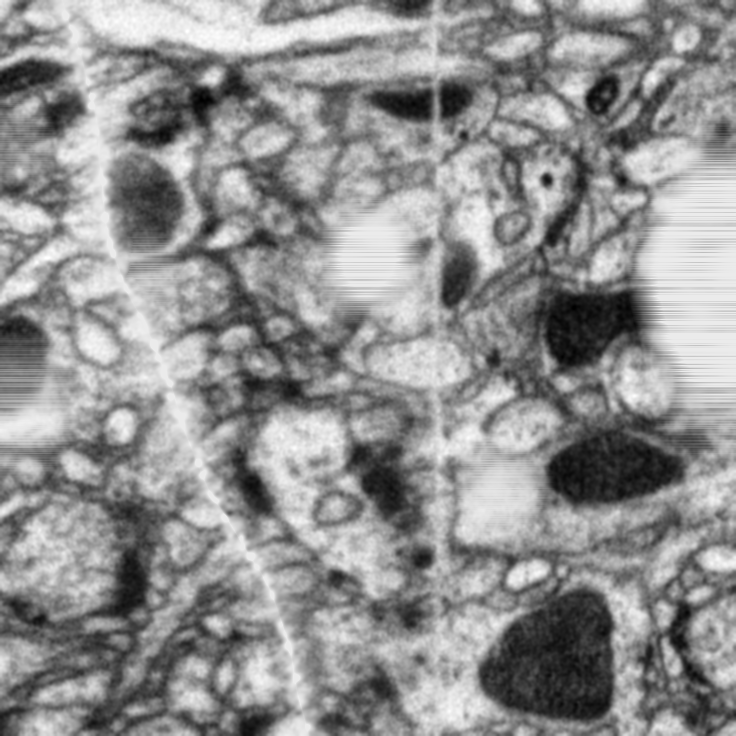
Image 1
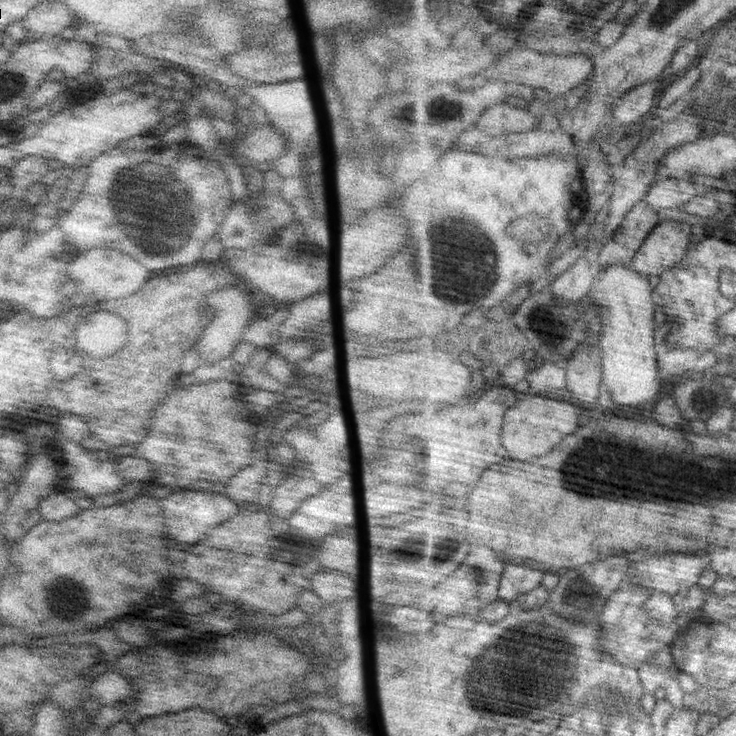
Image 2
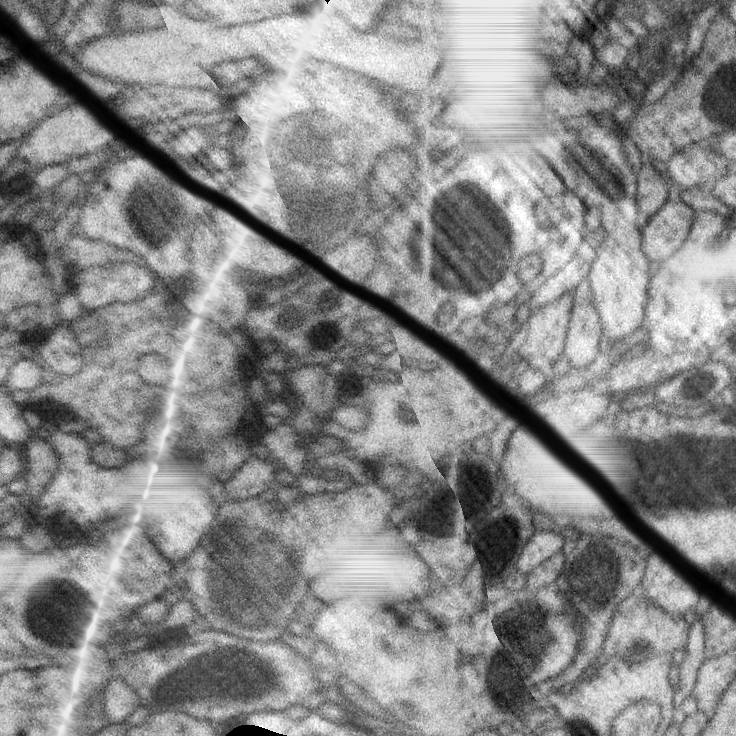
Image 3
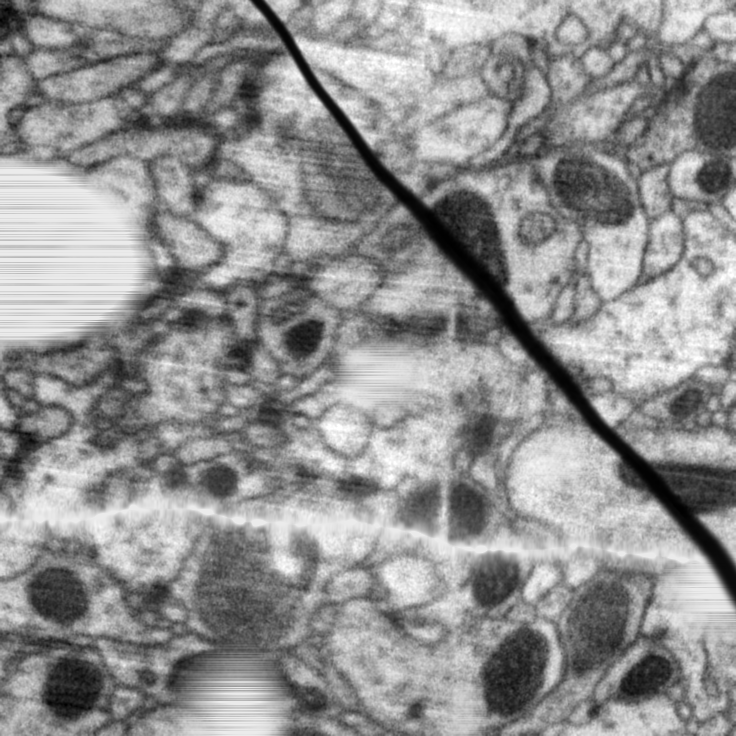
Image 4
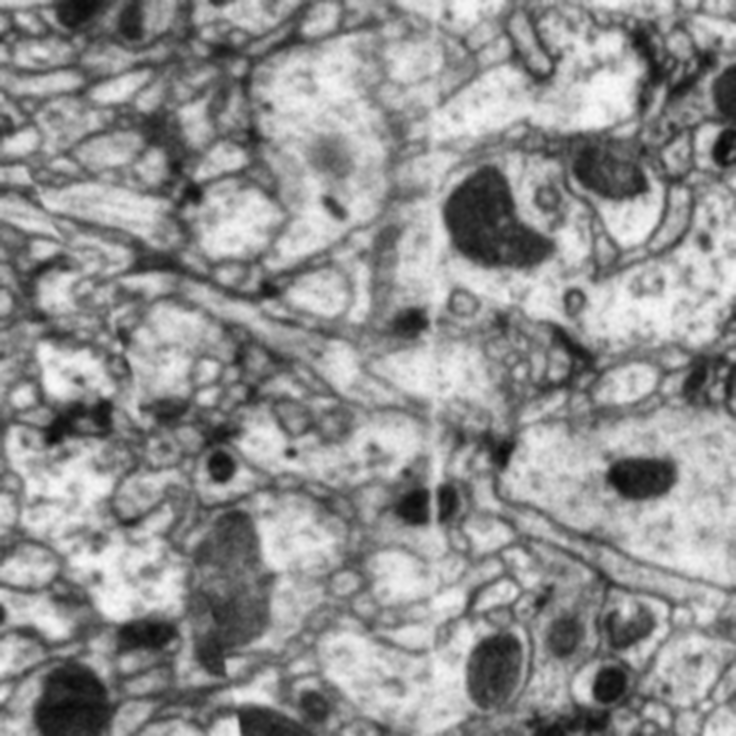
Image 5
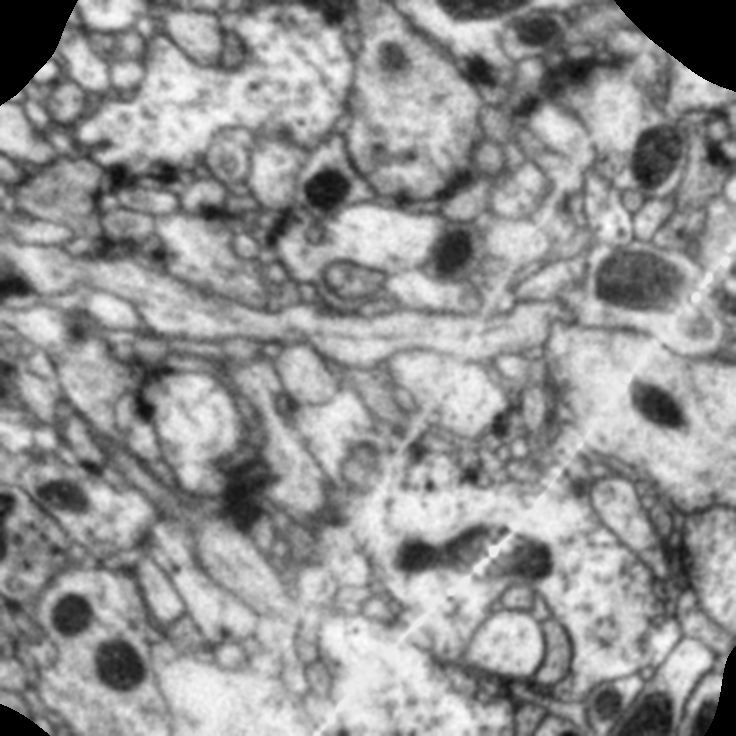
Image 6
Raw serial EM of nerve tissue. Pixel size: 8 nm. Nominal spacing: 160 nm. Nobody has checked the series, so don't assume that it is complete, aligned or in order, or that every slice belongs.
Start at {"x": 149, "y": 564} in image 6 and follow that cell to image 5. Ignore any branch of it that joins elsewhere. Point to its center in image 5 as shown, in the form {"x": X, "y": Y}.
{"x": 323, "y": 20}

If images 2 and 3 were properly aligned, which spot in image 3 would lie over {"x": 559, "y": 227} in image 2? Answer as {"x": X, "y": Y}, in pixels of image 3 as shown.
{"x": 558, "y": 219}

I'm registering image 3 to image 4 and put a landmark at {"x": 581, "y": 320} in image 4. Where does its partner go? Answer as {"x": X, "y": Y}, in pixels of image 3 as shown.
{"x": 590, "y": 302}

